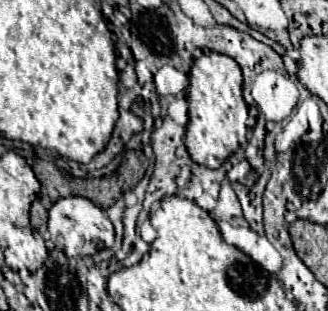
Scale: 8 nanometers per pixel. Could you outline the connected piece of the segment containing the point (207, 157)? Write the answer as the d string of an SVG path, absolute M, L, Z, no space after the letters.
M205 51L193 61L189 71L189 123L185 131L185 145L193 163L209 169L221 167L221 163L247 142L249 106L243 101L243 75L239 65L231 57L215 51Z

